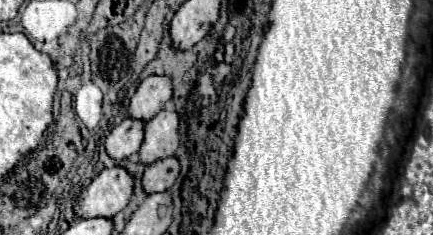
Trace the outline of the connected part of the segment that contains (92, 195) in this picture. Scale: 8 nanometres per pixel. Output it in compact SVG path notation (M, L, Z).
M120 165L104 169L88 189L82 191L76 205L78 219L90 217L114 217L122 211L134 195L134 177Z

